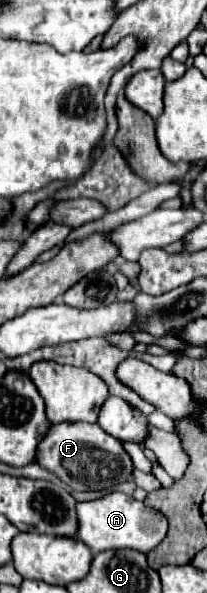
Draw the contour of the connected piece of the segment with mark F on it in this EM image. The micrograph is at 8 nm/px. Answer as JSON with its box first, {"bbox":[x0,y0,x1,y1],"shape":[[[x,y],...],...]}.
{"bbox":[35,423,133,491],"shape":[[[57,423],[37,445],[35,461],[55,473],[75,491],[103,491],[117,483],[129,481],[133,463],[119,439],[107,435],[97,423]]]}

